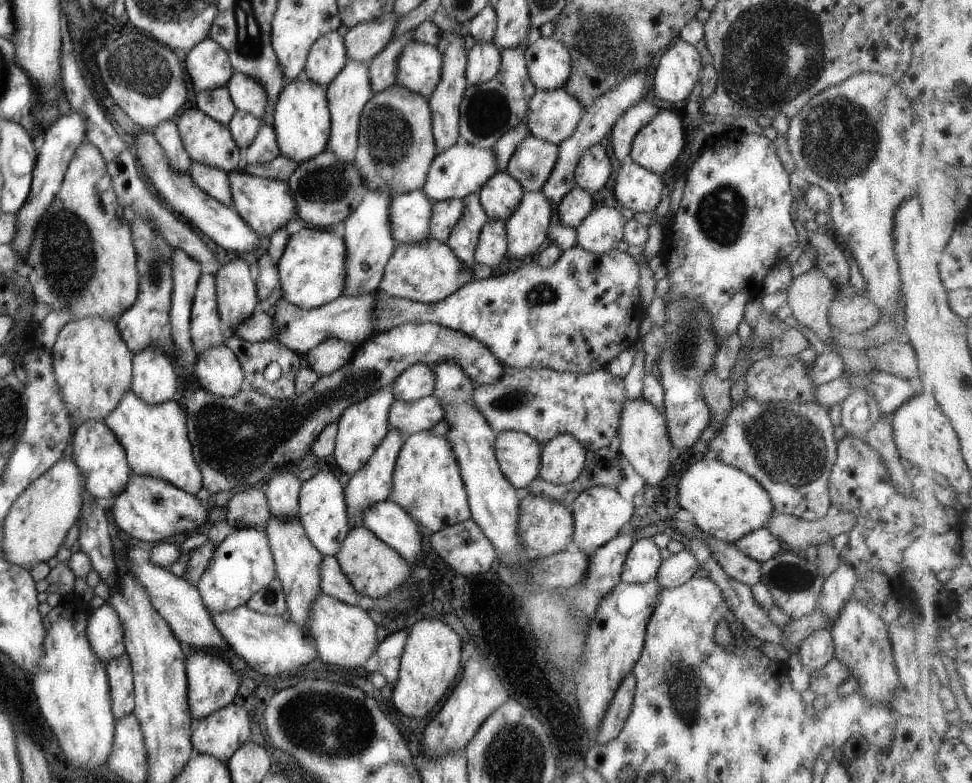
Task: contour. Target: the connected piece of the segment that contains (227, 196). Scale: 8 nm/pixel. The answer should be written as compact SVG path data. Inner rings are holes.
M191 161L188 174L197 188L205 191L212 199L233 209L229 181L225 171Z

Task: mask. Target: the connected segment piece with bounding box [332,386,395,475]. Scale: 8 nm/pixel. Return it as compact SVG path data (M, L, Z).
M390 386L378 388L364 399L351 403L336 420L337 440L332 452L338 471L352 475L369 460L371 453L388 431L387 411L394 396Z

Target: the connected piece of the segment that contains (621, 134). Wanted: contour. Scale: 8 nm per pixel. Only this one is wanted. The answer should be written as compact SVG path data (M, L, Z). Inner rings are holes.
M651 95L645 96L630 107L627 107L610 130L610 145L613 156L620 162L628 157L630 144L635 133L651 120L659 108L651 104Z

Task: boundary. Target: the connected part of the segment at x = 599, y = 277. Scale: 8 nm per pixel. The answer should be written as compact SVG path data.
M577 244L565 249L555 262L552 262L547 267L541 267L536 263L535 258L523 261L521 266L512 269L503 274L503 276L489 276L486 279L475 280L471 279L468 283L465 283L461 288L458 288L455 292L452 292L449 296L446 296L439 302L418 303L417 301L410 301L409 299L400 299L385 295L383 291L379 291L376 296L376 310L372 312L372 326L374 332L383 332L400 325L401 323L435 323L439 326L453 329L454 331L461 331L464 335L470 336L475 340L484 344L499 362L505 367L513 367L514 369L522 369L523 367L531 367L533 369L553 369L559 372L585 374L596 371L597 369L605 369L607 363L619 354L622 350L632 347L638 340L639 323L645 317L644 308L641 306L639 300L639 294L637 293L637 286L639 275L637 274L638 262L627 255L625 252L619 252L617 249L611 249L607 252L597 254L591 251L586 251Z

